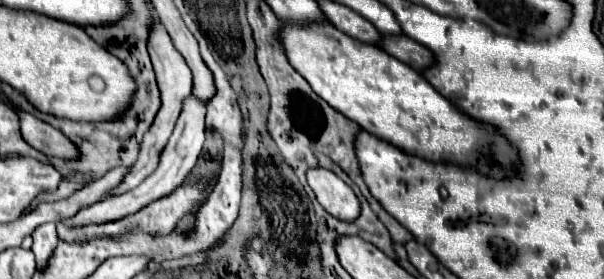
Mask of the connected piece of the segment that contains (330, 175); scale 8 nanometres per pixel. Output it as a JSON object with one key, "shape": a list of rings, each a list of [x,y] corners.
{"shape":[[[323,167],[307,169],[307,183],[323,209],[333,217],[341,221],[355,221],[359,217],[359,199],[333,171]]]}

